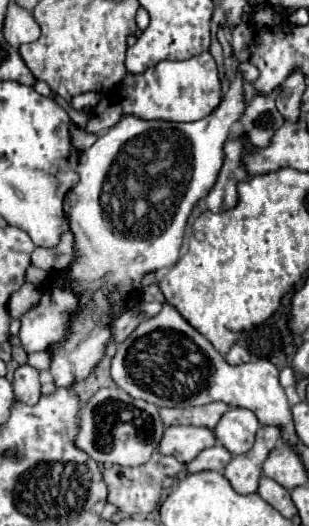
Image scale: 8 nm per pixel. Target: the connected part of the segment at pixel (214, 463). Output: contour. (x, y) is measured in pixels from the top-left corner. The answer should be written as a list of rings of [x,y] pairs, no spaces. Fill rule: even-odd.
[[[215,444],[215,446],[199,452],[199,456],[187,464],[187,470],[189,472],[201,472],[201,470],[223,472],[225,464],[229,464],[229,460],[231,460],[231,452],[225,446]]]

